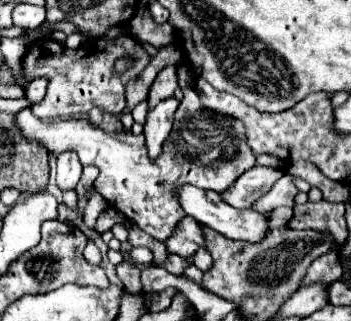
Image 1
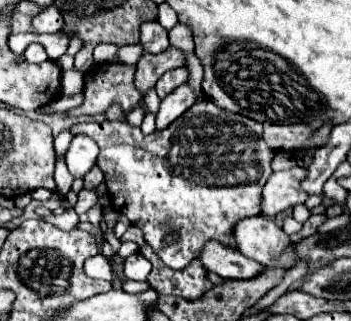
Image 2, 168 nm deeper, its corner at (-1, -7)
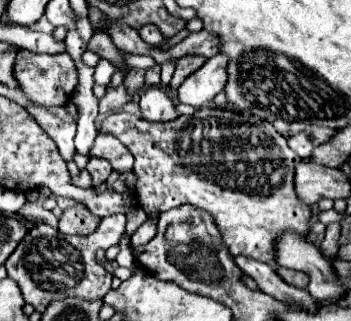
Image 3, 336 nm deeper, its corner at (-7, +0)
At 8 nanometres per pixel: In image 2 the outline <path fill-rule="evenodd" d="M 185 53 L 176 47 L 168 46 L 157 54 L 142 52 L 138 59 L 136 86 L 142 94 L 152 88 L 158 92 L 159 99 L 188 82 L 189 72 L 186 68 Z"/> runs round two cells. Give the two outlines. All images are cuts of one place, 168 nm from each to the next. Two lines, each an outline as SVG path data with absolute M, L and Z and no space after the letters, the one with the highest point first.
M168 46L165 51L157 54L142 52L138 59L136 72L136 86L142 94L155 88L157 81L164 73L184 67L187 64L185 53L176 47Z
M186 66L177 69L171 69L160 77L155 85L159 99L164 99L169 93L188 82L189 72Z

